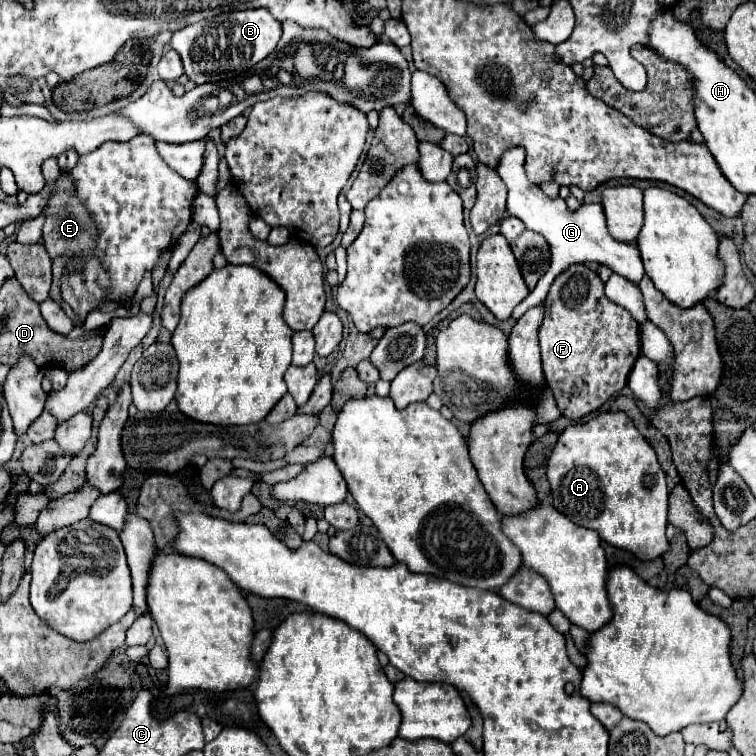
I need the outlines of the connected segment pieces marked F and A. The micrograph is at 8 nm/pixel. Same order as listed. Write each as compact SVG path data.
M575 264L555 278L545 298L545 318L539 330L539 342L543 374L553 390L561 414L571 420L579 420L599 410L627 384L627 376L639 356L639 322L635 322L635 318L631 318L623 306L617 306L605 296L603 282L593 270L589 270L585 264Z
M603 412L585 424L571 424L561 434L547 462L547 478L551 484L553 508L579 526L593 528L611 546L633 552L639 560L655 560L667 548L665 538L667 526L667 480L665 472L657 462L655 450L635 430L631 418L623 412Z

